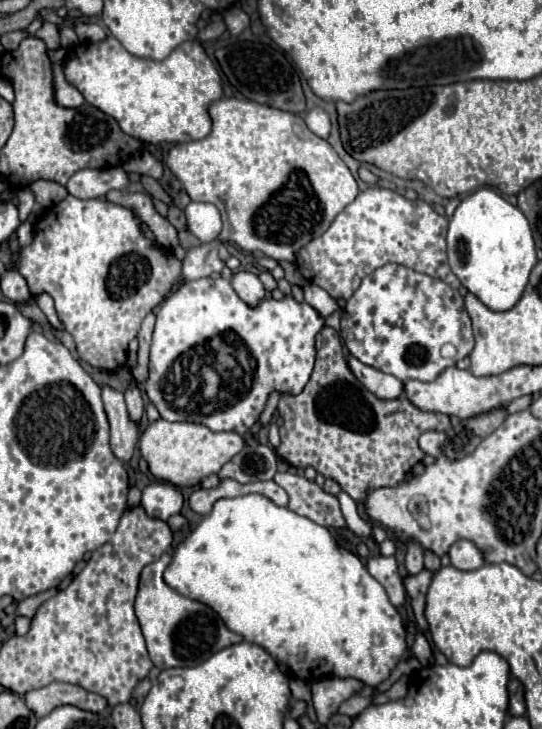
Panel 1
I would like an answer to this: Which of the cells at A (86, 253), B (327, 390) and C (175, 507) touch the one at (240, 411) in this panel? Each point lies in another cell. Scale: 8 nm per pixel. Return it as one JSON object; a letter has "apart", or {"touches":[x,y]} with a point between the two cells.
{"A":{"touches":[164,298]},"B":{"touches":[312,370]},"C":"apart"}

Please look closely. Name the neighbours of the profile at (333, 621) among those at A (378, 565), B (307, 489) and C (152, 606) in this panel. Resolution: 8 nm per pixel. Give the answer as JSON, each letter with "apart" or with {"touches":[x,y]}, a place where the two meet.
{"A":{"touches":[380,585]},"B":{"touches":[309,519]},"C":{"touches":[197,601]}}

